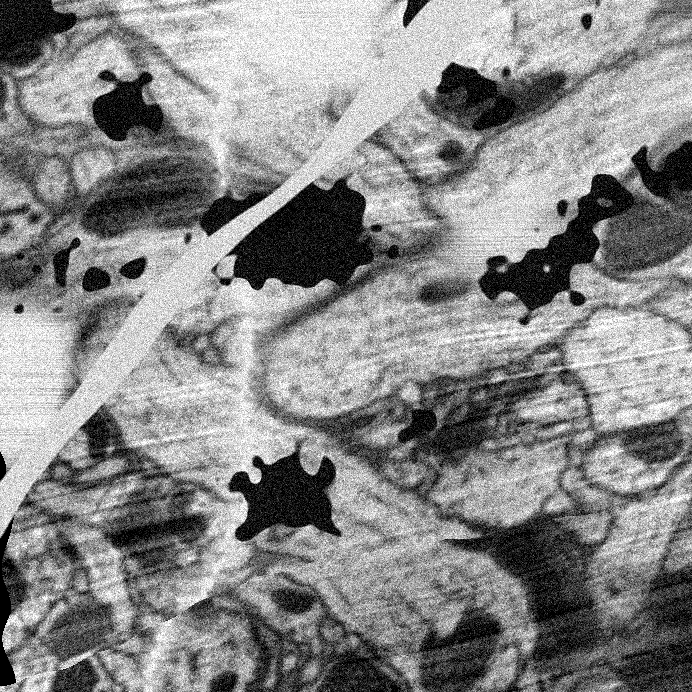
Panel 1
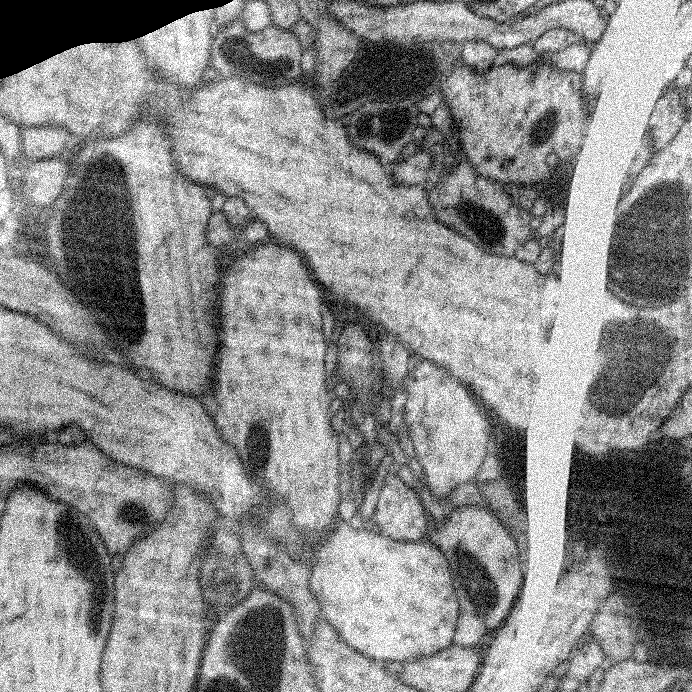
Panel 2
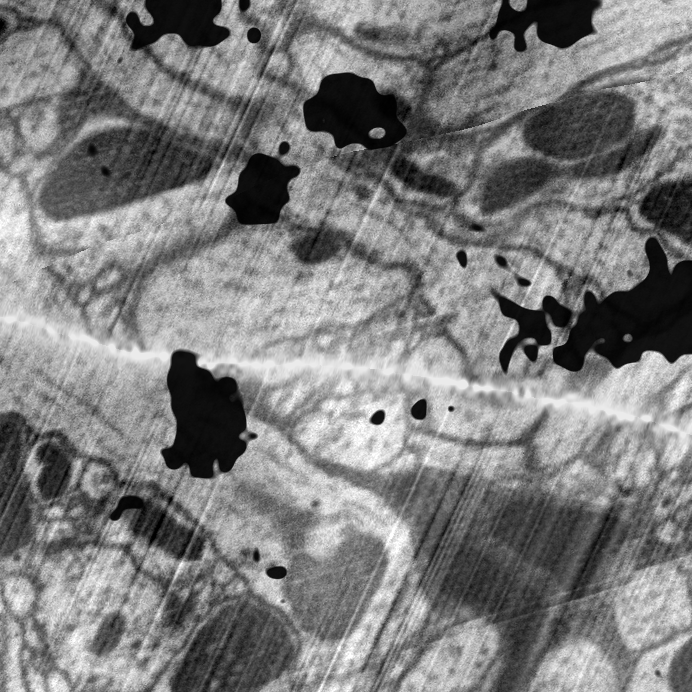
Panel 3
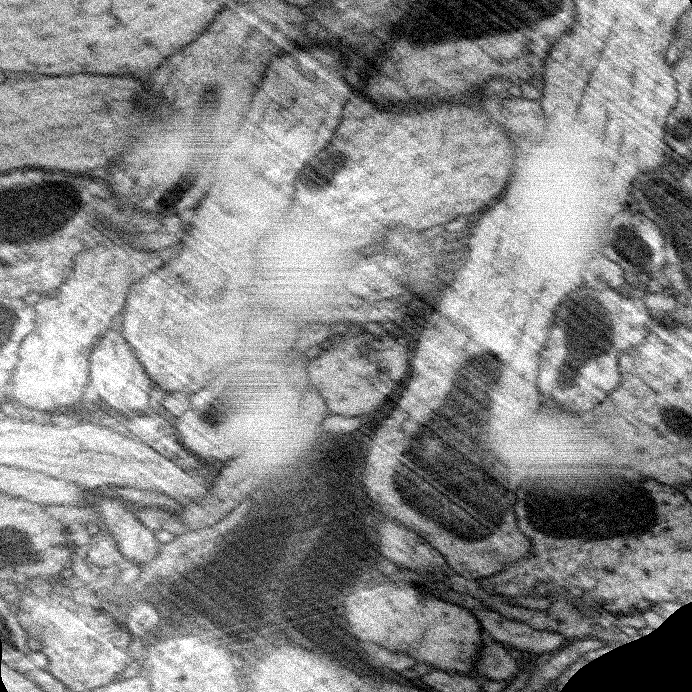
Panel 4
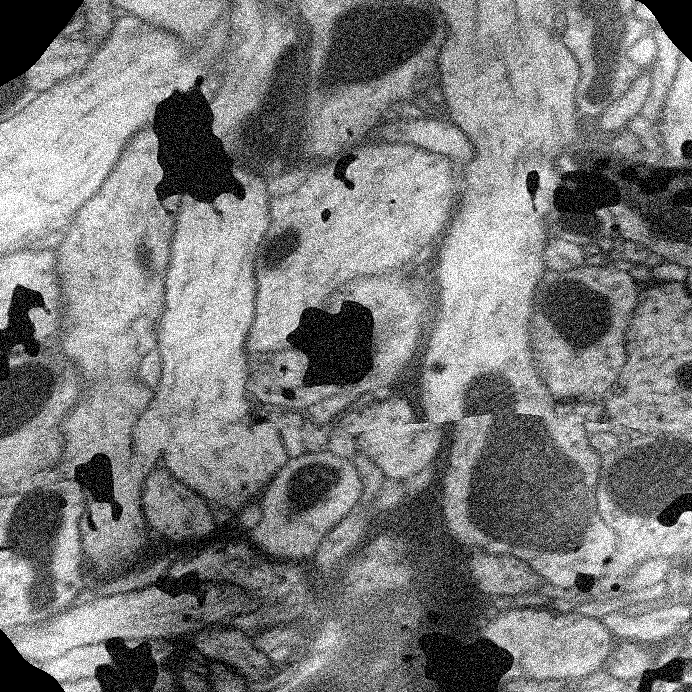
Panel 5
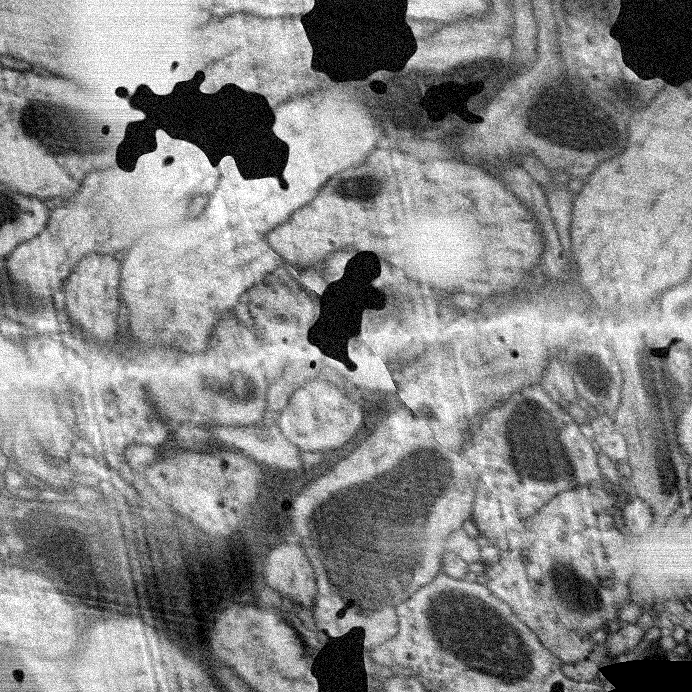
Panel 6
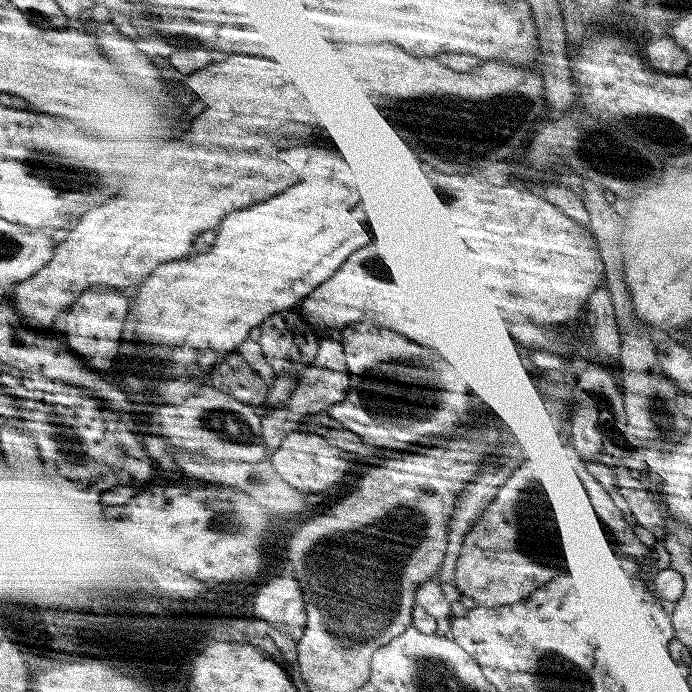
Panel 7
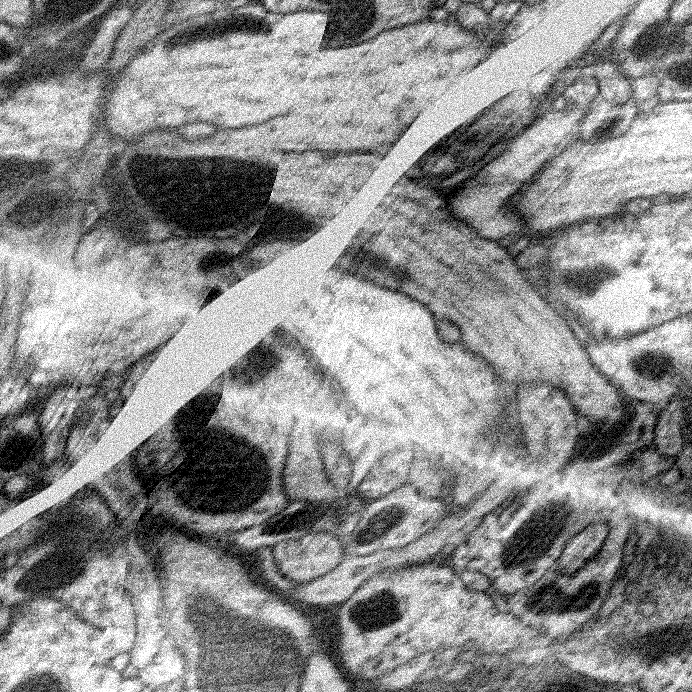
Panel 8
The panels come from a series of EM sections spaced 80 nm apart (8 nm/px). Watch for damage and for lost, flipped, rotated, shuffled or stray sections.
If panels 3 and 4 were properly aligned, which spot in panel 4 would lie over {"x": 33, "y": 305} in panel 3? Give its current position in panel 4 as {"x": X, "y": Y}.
{"x": 582, "y": 78}

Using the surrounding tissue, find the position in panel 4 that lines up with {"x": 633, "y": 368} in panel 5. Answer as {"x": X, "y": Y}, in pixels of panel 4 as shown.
{"x": 624, "y": 398}

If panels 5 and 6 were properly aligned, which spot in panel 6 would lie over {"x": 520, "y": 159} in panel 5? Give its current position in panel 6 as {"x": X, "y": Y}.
{"x": 585, "y": 303}

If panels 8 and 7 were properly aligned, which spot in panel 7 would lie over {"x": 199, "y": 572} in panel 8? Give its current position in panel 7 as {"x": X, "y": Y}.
{"x": 410, "y": 494}

